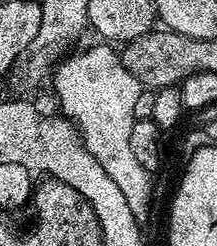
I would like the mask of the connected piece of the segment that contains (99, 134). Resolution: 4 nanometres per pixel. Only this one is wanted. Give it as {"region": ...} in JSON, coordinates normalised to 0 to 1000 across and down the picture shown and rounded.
{"region":[[[475,167],[442,171],[442,179],[442,191],[392,195],[369,224],[346,224],[332,240],[295,236],[249,276],[253,386],[272,398],[276,435],[267,447],[364,520],[364,549],[382,561],[382,581],[410,606],[410,622],[429,622],[429,638],[447,638],[447,671],[465,671],[465,687],[484,687],[484,703],[502,703],[507,728],[539,748],[539,768],[558,768],[558,785],[576,785],[576,817],[594,833],[613,882],[659,898],[696,858],[696,728],[705,728],[705,711],[627,650],[594,589],[594,553],[627,492],[613,427],[631,427],[631,394],[668,358],[654,337],[631,329],[631,313],[613,313],[613,297],[594,297],[576,280],[562,220],[525,187]]]}

